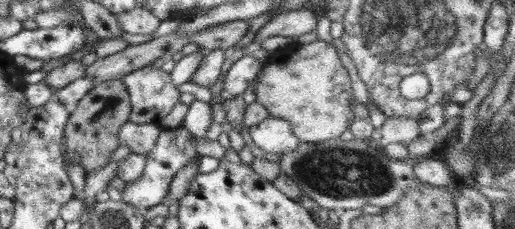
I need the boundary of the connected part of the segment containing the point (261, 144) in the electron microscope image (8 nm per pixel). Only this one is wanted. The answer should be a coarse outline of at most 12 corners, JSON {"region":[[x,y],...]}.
{"region":[[267,117],[249,129],[267,154],[295,151],[301,141],[289,122]]}

